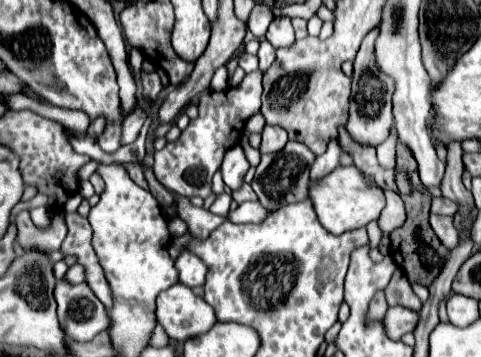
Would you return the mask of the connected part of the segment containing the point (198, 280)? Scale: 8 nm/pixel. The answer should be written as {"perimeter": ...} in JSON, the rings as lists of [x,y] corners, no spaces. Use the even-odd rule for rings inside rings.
{"perimeter":[[[182,252],[176,260],[176,268],[180,272],[180,282],[186,284],[188,288],[194,286],[204,286],[206,282],[206,274],[208,274],[208,266],[194,254],[190,252]]]}

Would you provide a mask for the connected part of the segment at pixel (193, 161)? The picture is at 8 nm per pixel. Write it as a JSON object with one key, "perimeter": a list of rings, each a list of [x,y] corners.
{"perimeter":[[[250,72],[244,80],[228,90],[214,92],[208,90],[200,96],[198,102],[198,118],[190,120],[186,130],[182,130],[180,138],[168,142],[160,152],[154,154],[154,176],[168,190],[174,190],[186,198],[210,196],[212,176],[222,164],[222,158],[228,148],[236,146],[242,138],[244,124],[250,116],[260,112],[260,96],[262,96],[262,72]]]}

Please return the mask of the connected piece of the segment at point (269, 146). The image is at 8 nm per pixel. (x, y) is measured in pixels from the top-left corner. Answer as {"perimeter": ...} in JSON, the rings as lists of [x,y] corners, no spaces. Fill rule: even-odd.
{"perimeter":[[[266,126],[262,132],[262,144],[260,144],[260,152],[262,154],[270,154],[270,152],[280,152],[288,142],[286,132],[280,126]]]}

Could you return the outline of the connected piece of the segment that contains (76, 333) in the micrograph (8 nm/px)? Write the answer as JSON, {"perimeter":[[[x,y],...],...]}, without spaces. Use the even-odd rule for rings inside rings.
{"perimeter":[[[60,280],[56,284],[54,298],[58,302],[60,328],[68,338],[94,338],[108,328],[104,304],[84,282],[72,286]]]}

